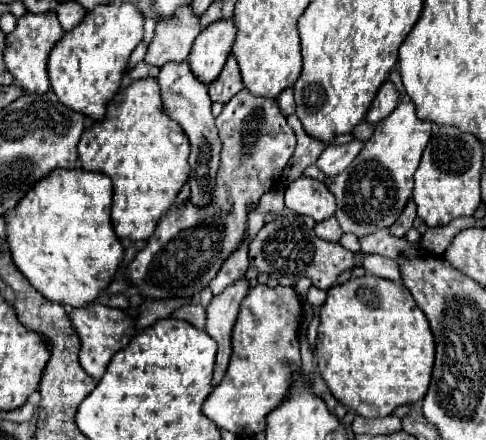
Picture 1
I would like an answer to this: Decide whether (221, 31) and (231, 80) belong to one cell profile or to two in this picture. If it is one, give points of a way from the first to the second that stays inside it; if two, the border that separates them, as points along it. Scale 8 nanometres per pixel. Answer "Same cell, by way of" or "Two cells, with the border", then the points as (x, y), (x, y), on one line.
Two cells, with the border (207, 87), (220, 75), (220, 72), (224, 69), (228, 56), (231, 53)

